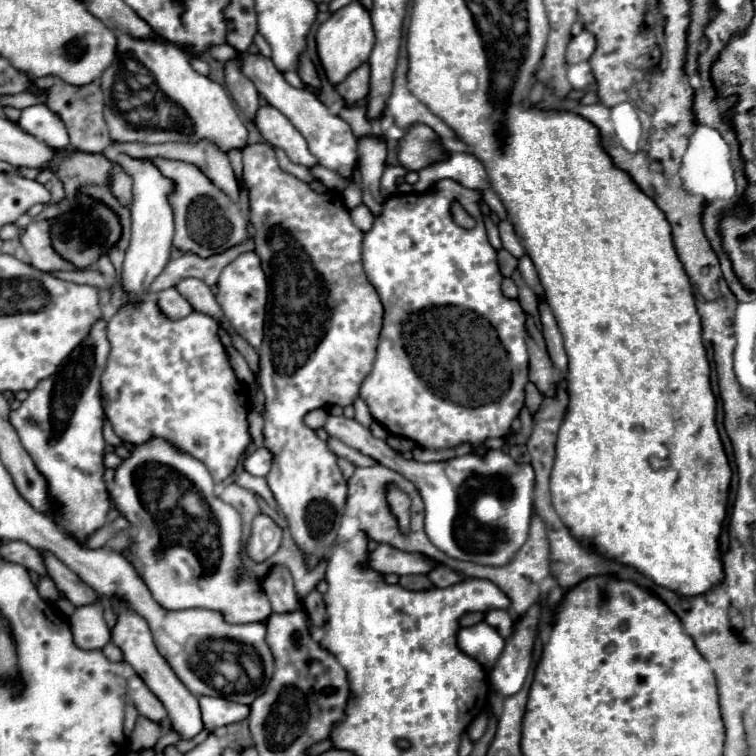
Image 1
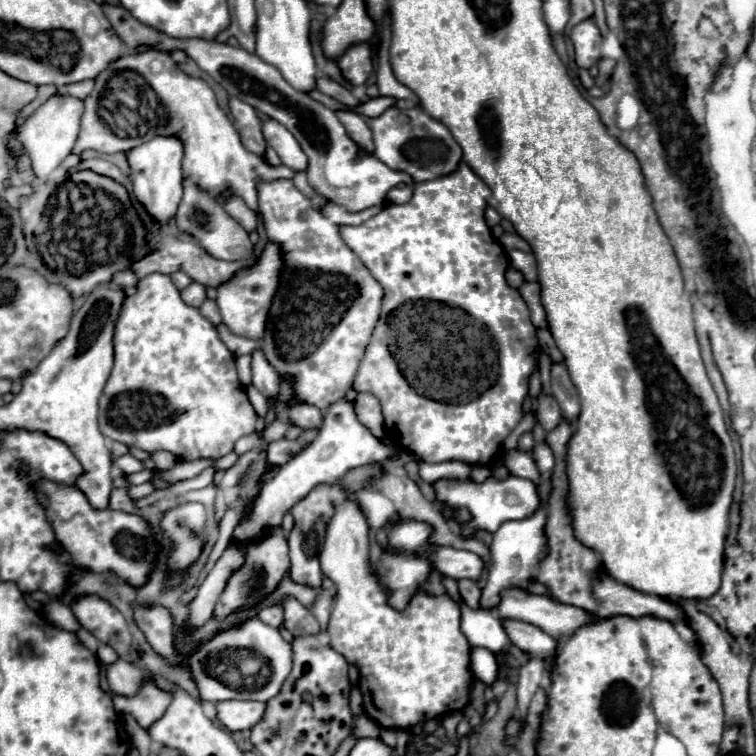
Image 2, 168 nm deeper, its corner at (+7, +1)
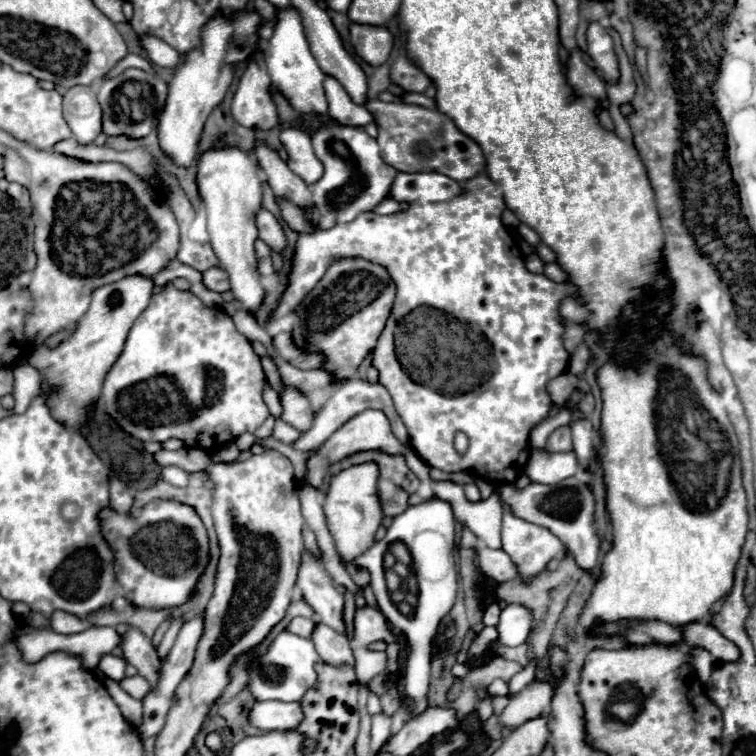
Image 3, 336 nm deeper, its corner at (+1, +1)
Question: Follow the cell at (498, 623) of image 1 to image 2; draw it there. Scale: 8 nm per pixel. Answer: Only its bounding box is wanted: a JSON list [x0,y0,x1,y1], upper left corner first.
[500,620,556,658]

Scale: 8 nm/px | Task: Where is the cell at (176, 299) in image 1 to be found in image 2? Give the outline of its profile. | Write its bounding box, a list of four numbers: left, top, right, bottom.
[180,282,206,308]

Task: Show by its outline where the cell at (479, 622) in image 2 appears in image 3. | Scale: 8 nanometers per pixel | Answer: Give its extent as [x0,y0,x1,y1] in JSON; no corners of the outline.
[500,604,532,646]

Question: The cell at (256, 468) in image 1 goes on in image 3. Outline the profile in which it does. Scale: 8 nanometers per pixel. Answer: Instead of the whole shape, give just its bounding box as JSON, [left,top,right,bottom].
[294,376,410,450]

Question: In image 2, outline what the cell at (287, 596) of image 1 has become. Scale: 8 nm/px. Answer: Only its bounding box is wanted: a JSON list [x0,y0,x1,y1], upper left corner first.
[280,596,320,636]

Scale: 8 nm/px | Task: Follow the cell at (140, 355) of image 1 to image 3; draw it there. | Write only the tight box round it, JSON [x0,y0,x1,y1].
[102,284,270,452]

